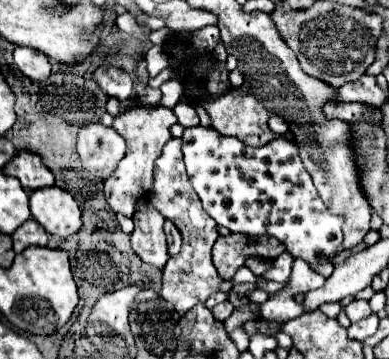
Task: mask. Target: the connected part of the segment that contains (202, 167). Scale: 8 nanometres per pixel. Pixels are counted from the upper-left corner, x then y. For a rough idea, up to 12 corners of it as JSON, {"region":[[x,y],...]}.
{"region":[[183,132],[191,186],[239,234],[311,266],[343,244],[287,138]]}

